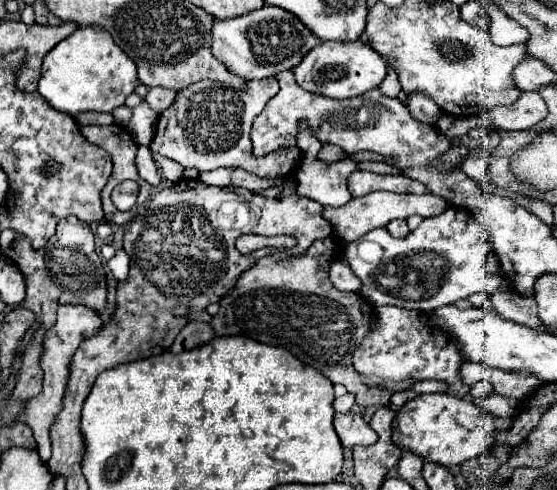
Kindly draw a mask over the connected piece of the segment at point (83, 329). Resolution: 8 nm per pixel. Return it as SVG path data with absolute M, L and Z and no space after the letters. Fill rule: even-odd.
M64 305L64 307L58 307L58 311L56 311L54 327L44 333L42 355L40 355L40 367L44 371L42 393L32 397L32 399L28 399L28 401L24 401L24 409L22 409L20 417L16 419L16 421L24 421L32 429L42 461L50 459L50 435L48 435L48 429L50 429L54 417L62 409L62 397L64 397L64 389L66 389L66 383L68 383L68 363L70 363L74 351L78 349L78 345L86 337L92 337L100 327L102 327L102 319L90 307Z

